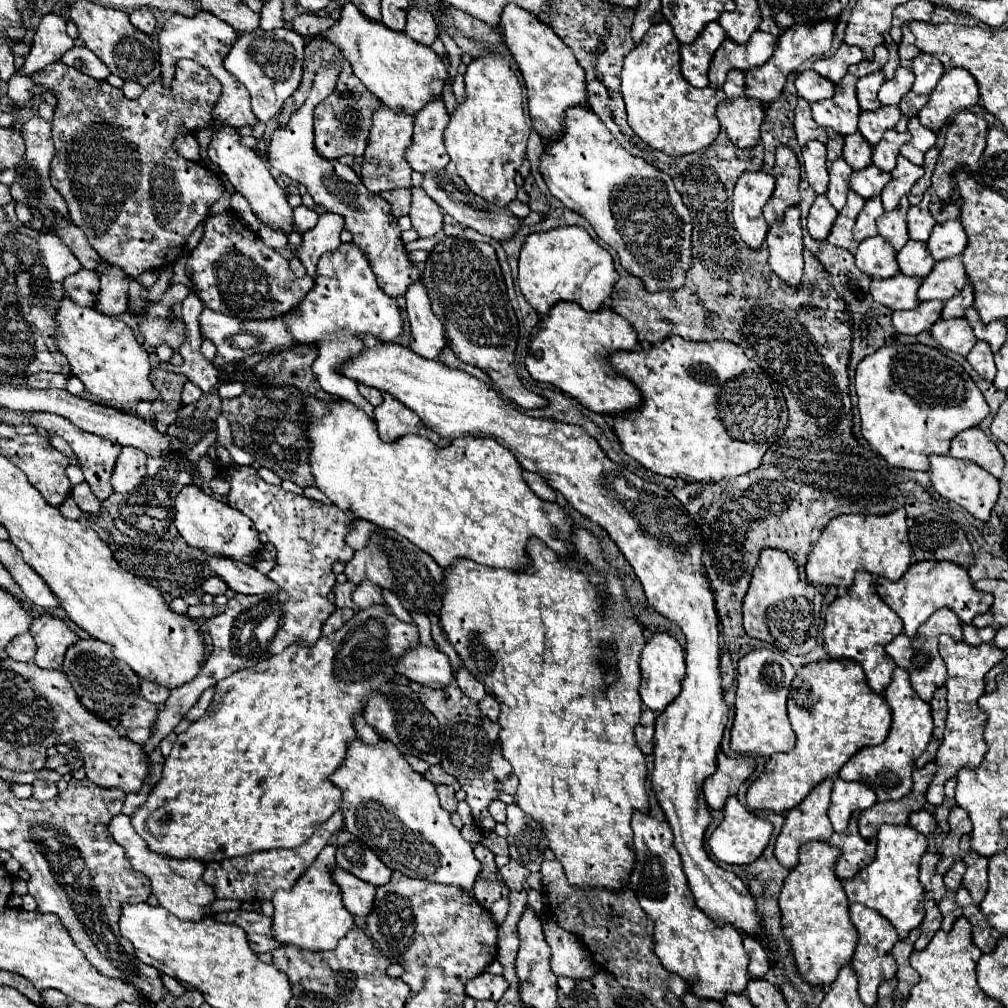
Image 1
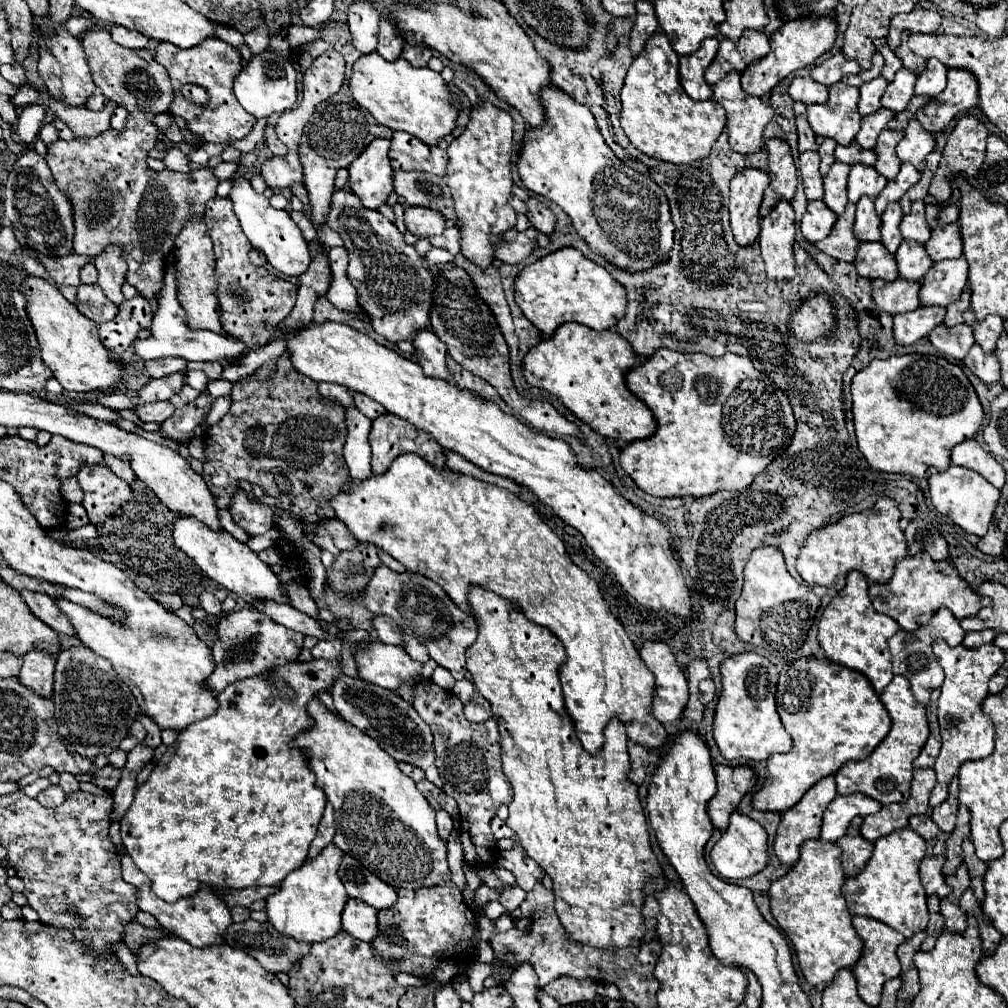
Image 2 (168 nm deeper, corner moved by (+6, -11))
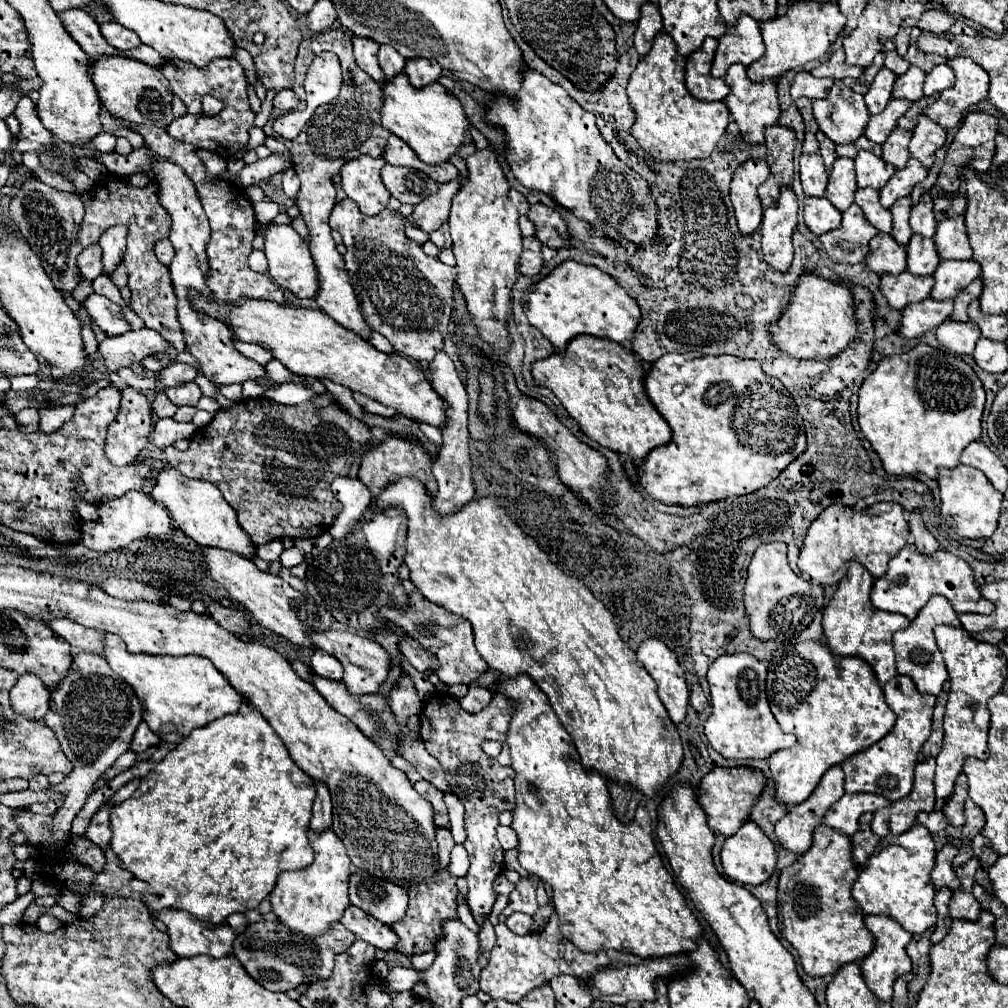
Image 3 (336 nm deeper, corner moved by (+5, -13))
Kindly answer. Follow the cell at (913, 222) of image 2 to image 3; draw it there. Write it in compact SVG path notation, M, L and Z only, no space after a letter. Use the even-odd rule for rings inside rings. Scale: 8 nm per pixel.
M924 194L920 196L920 202L916 206L912 206L912 214L910 214L910 228L914 230L914 234L922 234L926 238L932 238L936 234L936 218L932 212L932 196Z

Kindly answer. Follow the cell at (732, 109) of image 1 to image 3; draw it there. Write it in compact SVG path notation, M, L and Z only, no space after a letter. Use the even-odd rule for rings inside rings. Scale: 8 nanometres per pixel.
M732 64L726 78L724 78L724 82L732 88L732 92L728 94L728 98L724 102L726 102L728 110L730 110L730 114L734 116L742 138L746 142L750 142L750 144L762 144L764 142L764 128L776 124L778 118L780 118L776 80L768 78L768 80L762 80L762 82L752 82L746 76L746 66Z

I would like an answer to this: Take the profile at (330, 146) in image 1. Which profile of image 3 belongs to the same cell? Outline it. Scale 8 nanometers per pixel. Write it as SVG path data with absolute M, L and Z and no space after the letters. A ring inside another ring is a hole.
M358 70L356 78L344 80L340 96L334 102L320 106L294 140L284 140L286 148L292 154L294 170L302 180L300 192L296 196L296 206L306 220L310 232L310 252L318 268L320 290L316 294L316 302L322 312L326 312L346 330L356 332L356 336L360 336L362 340L370 340L372 330L366 324L356 294L348 282L342 254L336 250L336 244L330 236L328 216L332 212L332 204L336 204L336 188L332 184L332 176L338 174L340 168L356 156L368 154L372 158L380 158L384 152L390 132L380 124L382 102L382 88L374 84L374 80L366 76L364 70Z

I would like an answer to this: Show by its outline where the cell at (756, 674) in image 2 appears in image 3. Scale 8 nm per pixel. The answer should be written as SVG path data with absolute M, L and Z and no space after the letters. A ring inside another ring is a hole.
M726 654L716 658L708 670L712 714L704 724L710 746L724 758L770 758L776 750L796 744L794 734L782 732L766 698L766 666L748 654Z

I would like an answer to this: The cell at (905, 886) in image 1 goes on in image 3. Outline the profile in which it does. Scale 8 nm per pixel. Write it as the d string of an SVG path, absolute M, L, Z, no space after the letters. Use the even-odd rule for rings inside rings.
M914 824L900 836L886 836L870 856L864 870L860 870L854 882L852 896L864 910L864 914L888 914L894 916L908 932L920 934L936 924L934 908L934 884L930 872L934 870L936 850L932 834L922 826Z

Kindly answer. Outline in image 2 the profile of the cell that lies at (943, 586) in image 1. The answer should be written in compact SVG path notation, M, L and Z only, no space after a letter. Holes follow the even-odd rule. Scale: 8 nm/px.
M919 554L919 558L903 558L895 566L895 574L887 584L871 584L869 586L869 598L877 612L891 616L901 630L915 632L921 626L925 626L935 610L949 608L957 620L971 618L983 607L991 605L989 597L977 596L967 582L953 570L949 562L935 562L933 558L927 558L927 554Z

